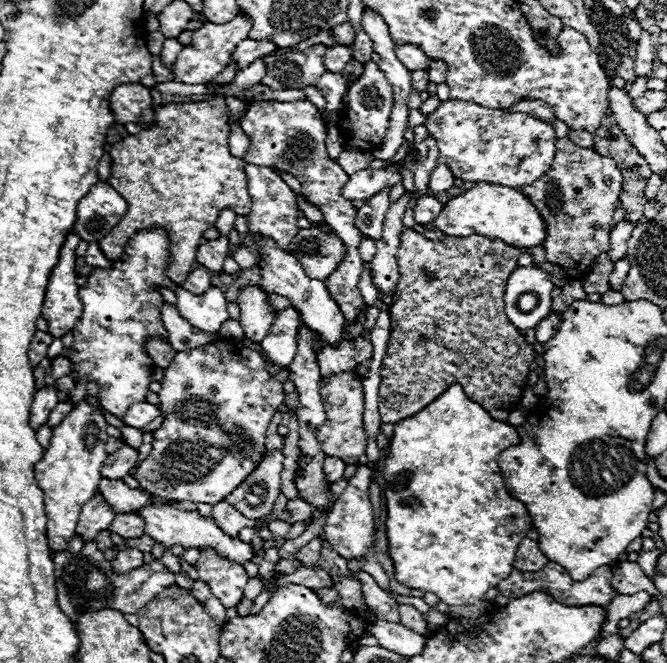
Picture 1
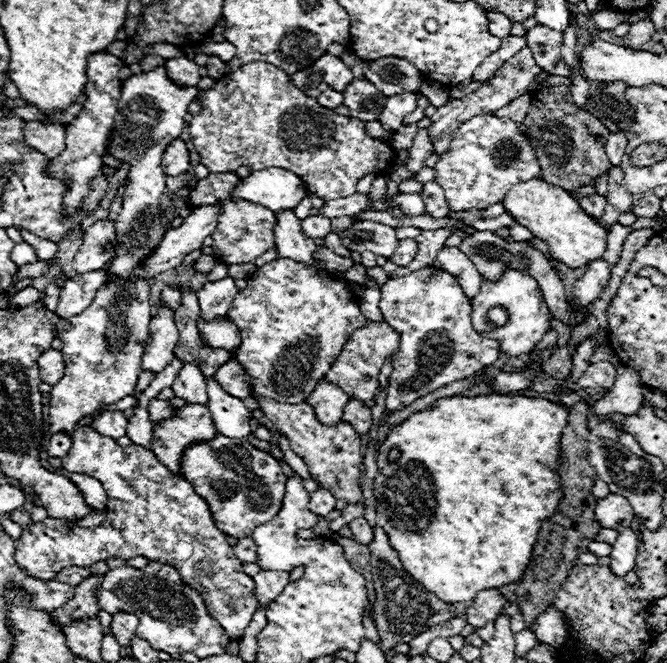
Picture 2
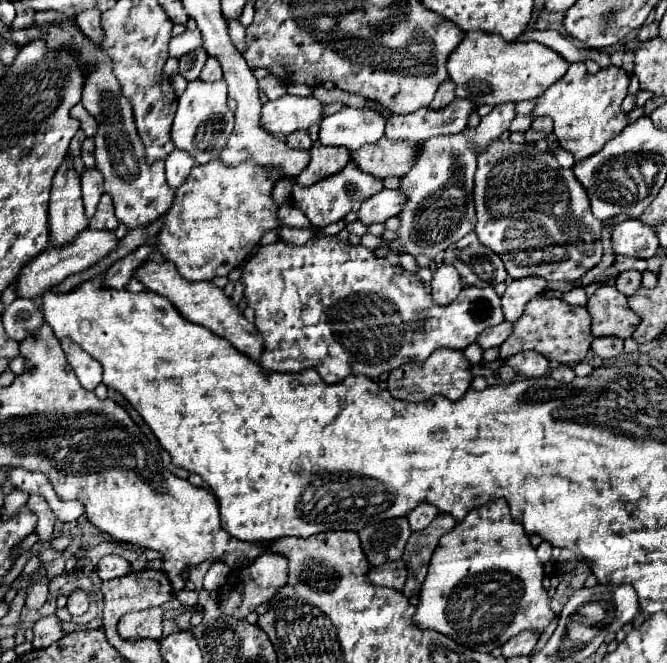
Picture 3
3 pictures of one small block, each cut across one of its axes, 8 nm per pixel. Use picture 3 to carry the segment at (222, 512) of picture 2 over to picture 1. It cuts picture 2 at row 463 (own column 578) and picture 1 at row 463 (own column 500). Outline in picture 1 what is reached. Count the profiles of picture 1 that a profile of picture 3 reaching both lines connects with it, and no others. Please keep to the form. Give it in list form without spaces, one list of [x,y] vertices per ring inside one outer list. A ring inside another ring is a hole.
[[[216,340],[214,344],[208,344],[204,348],[194,348],[194,350],[186,350],[186,352],[178,352],[174,356],[174,360],[170,362],[170,366],[164,370],[164,378],[160,380],[162,384],[162,390],[158,392],[160,396],[160,404],[158,408],[162,408],[162,426],[158,430],[154,430],[154,440],[152,440],[152,450],[148,454],[148,458],[138,466],[134,478],[140,482],[140,486],[144,486],[148,492],[156,494],[156,496],[162,496],[162,498],[168,498],[168,500],[190,500],[190,502],[204,502],[204,504],[218,504],[222,502],[234,488],[238,488],[256,468],[256,464],[260,462],[262,454],[264,454],[264,446],[266,446],[266,432],[268,432],[268,426],[270,426],[270,420],[272,420],[272,414],[282,406],[284,402],[284,394],[282,394],[282,384],[270,376],[264,368],[264,360],[258,352],[246,348],[242,342],[238,340]]]

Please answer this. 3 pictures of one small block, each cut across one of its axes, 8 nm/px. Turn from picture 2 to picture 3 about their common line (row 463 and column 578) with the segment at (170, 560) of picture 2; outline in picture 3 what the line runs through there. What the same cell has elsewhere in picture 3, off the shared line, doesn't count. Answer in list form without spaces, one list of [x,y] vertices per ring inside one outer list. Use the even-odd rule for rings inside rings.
[[[574,62],[562,80],[536,98],[530,118],[550,116],[554,120],[554,134],[558,136],[560,146],[570,150],[578,162],[596,154],[610,138],[624,130],[626,114],[620,110],[620,104],[628,94],[628,82],[630,76],[618,66],[606,66],[596,74],[588,74],[584,62]]]

